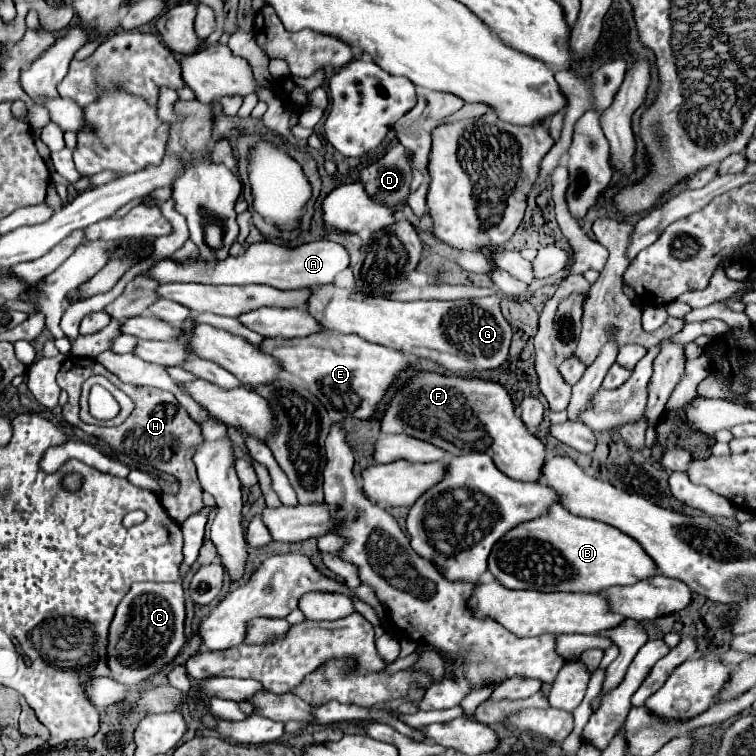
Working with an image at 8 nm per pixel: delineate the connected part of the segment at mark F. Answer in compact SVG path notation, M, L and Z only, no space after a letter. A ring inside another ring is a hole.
M418 372L408 382L406 388L398 390L398 394L392 398L382 418L382 434L402 434L402 432L408 436L416 436L420 440L428 440L450 454L462 454L464 450L486 452L500 472L522 482L538 482L542 466L546 462L546 446L542 444L540 438L530 434L524 422L514 414L514 404L508 392L496 382L486 382L478 378L458 378L458 376Z

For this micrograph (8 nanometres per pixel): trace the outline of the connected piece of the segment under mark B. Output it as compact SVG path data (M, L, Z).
M554 504L548 516L518 524L502 536L490 552L488 570L510 590L590 594L600 594L612 586L630 586L658 572L652 558L634 538L610 524L574 516L560 504Z

